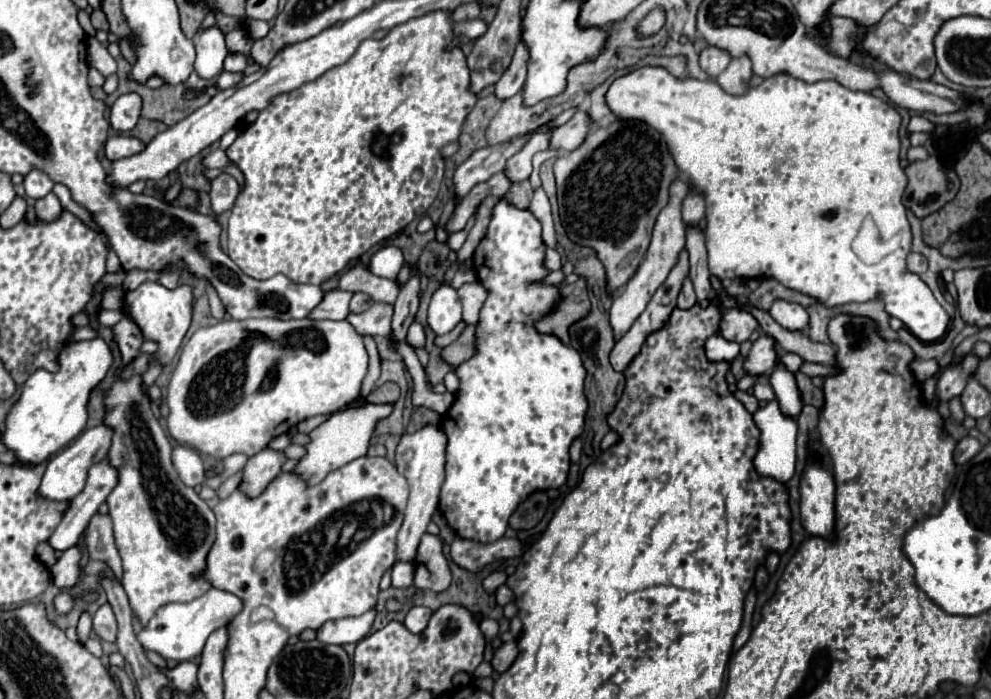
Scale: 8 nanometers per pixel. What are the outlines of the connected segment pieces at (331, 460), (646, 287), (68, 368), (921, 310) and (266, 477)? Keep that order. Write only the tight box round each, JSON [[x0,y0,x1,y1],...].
[[291,403,395,485],[609,179,689,341],[1,337,113,465],[605,65,949,343],[239,449,285,499]]

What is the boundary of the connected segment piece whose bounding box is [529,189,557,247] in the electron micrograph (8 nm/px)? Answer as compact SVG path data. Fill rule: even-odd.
M535 189L533 201L529 211L535 215L535 219L541 223L543 227L543 241L547 247L555 247L555 229L553 229L553 219L551 219L551 207L549 207L549 199L545 195L543 189Z

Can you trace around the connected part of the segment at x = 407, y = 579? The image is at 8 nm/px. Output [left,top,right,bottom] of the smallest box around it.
[391,561,415,589]

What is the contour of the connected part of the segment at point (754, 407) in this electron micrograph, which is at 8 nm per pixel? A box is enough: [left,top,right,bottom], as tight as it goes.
[734,390,759,413]

